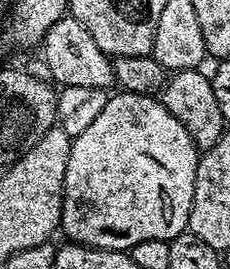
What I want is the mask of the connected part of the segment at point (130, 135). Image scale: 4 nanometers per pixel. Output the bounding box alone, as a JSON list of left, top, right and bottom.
[61,91,200,250]

